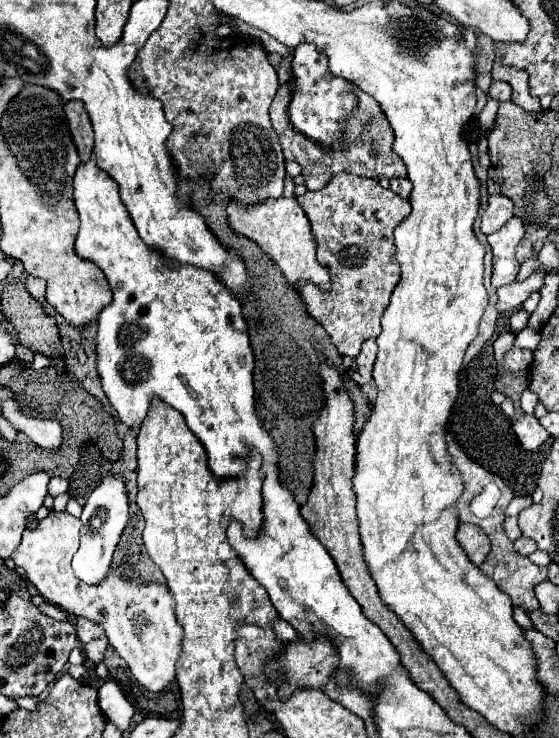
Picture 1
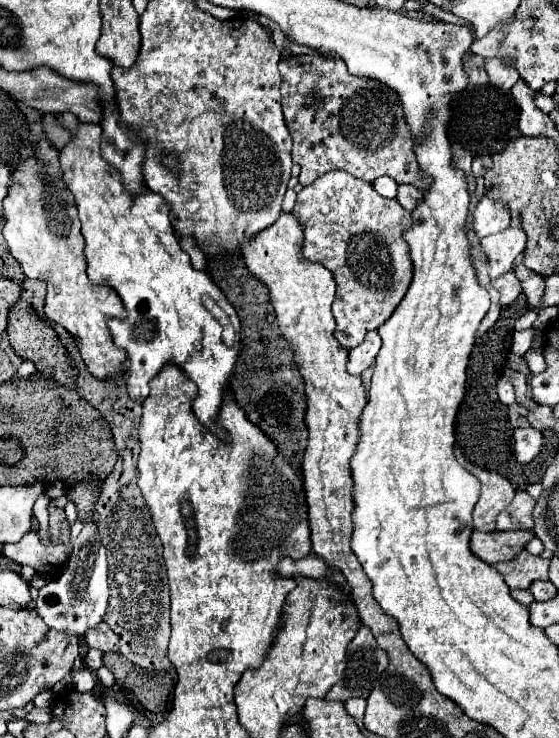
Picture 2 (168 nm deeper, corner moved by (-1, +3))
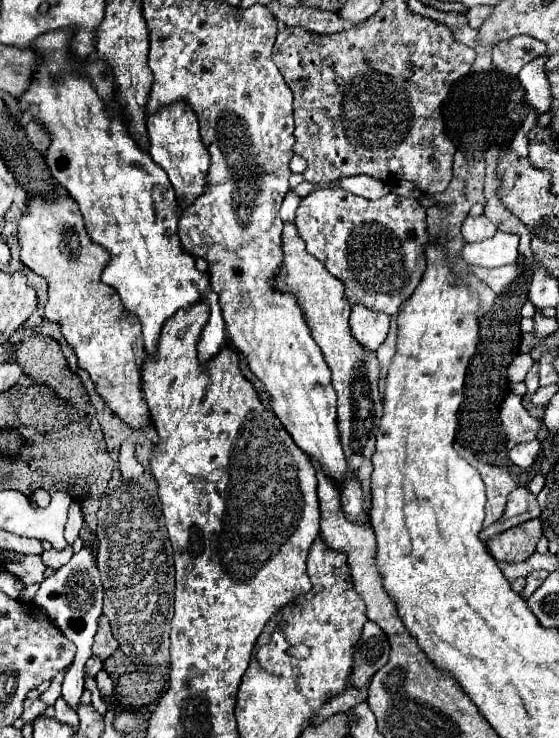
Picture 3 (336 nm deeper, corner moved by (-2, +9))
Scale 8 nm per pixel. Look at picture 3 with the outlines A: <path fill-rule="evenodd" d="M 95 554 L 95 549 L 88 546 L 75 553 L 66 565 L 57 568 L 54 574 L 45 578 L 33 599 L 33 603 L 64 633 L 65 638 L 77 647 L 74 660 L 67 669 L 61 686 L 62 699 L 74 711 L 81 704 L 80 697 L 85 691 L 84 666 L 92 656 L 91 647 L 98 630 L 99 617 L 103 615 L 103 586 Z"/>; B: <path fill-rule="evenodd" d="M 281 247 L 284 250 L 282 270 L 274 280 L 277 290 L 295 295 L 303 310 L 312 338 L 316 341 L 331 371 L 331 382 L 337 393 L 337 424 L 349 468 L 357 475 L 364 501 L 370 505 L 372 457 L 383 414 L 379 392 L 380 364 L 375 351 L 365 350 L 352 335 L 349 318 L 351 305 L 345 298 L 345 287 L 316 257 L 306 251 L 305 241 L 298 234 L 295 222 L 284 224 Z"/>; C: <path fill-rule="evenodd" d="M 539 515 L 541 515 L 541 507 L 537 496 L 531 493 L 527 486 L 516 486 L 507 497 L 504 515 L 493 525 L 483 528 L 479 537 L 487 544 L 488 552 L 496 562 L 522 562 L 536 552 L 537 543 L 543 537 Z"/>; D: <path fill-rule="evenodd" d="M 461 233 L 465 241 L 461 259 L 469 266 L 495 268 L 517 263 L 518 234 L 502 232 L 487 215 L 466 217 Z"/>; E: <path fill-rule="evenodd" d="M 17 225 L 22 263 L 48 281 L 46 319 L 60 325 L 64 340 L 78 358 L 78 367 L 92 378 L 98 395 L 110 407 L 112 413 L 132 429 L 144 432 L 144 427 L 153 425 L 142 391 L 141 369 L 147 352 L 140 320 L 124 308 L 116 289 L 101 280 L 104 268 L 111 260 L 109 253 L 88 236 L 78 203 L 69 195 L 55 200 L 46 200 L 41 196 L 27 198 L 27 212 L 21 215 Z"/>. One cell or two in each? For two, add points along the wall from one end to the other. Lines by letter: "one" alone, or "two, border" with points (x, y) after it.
A: one
B: one
C: two, border (538, 518), (528, 519), (499, 532), (491, 537), (487, 543)
D: two, border (498, 229), (487, 238), (465, 244)
E: one

